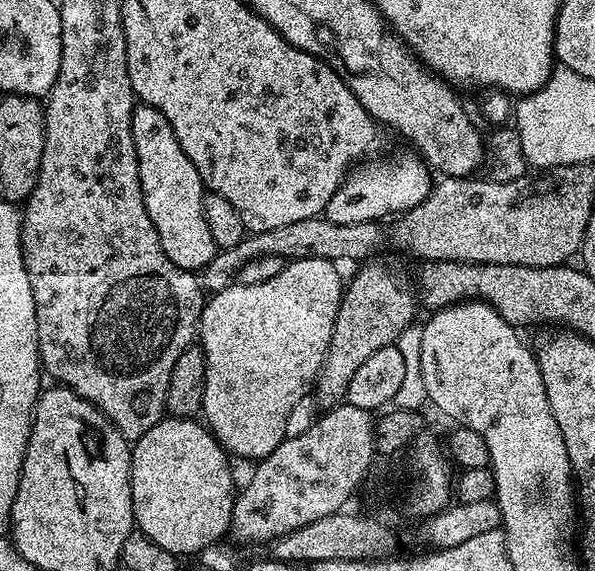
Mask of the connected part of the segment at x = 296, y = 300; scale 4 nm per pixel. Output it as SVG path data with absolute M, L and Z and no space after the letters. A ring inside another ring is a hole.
M291 259L283 265L276 277L272 277L268 281L260 281L260 285L244 285L234 281L222 291L213 292L205 300L200 320L200 346L206 362L202 415L210 434L222 444L231 456L239 455L242 459L261 461L268 458L276 449L276 445L280 445L283 439L287 438L286 426L289 425L290 418L293 417L294 410L298 407L298 402L305 395L309 396L313 392L314 385L318 382L318 371L322 368L322 362L326 359L328 347L332 341L332 329L336 321L336 313L340 313L344 290L344 275L342 279L342 275L337 269L339 268L328 259Z

